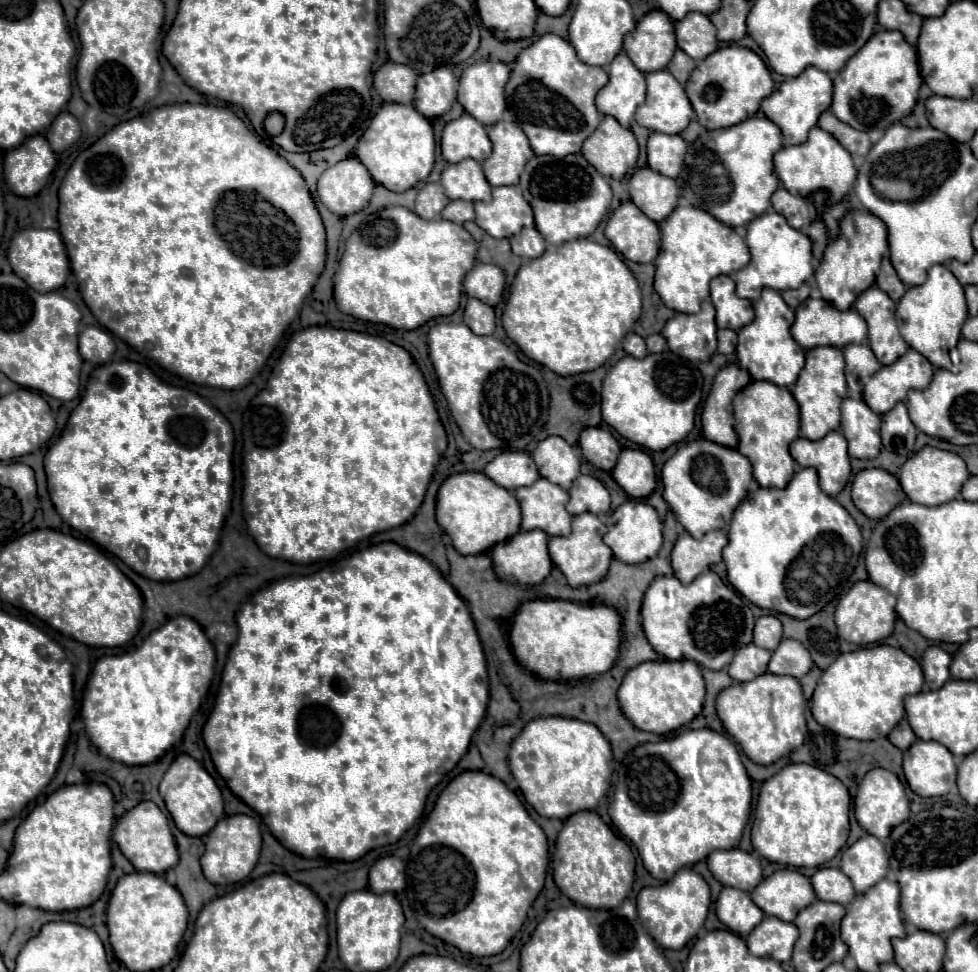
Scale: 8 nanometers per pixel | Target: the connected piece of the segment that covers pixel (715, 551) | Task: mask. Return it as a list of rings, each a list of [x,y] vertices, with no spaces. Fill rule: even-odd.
[[[712,530],[700,540],[684,532],[672,550],[674,576],[680,578],[680,582],[690,584],[698,574],[722,560],[722,548],[726,544],[728,538],[722,530]]]

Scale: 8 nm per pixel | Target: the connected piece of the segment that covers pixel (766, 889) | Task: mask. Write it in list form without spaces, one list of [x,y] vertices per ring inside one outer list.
[[[784,868],[776,870],[760,886],[756,886],[756,890],[750,892],[750,898],[766,916],[792,922],[804,906],[810,906],[816,900],[816,894],[806,876],[792,868]]]

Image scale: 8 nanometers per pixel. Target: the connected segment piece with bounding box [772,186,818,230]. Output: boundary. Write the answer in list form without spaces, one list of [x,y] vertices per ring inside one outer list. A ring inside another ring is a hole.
[[[782,186],[772,194],[772,208],[778,214],[784,214],[784,218],[788,218],[788,224],[796,230],[806,228],[818,218],[818,212],[808,198],[788,194],[788,190]]]

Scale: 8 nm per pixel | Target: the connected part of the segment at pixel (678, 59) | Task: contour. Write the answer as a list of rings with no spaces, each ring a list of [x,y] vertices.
[[[676,50],[674,58],[672,58],[670,64],[668,64],[668,72],[670,72],[680,84],[686,84],[686,80],[688,80],[688,76],[690,76],[690,72],[694,70],[694,66],[696,66],[696,62],[694,62],[692,58],[688,58],[688,54],[684,54],[682,50]]]

